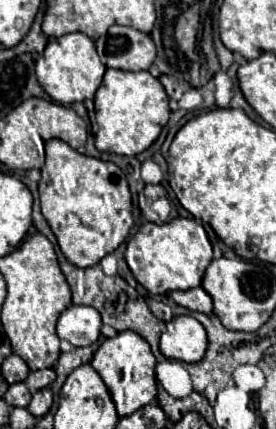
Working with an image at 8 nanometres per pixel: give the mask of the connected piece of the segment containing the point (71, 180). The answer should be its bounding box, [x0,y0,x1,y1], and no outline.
[39,138,133,268]

